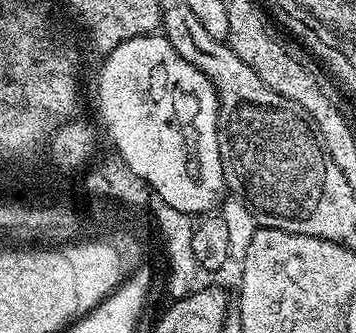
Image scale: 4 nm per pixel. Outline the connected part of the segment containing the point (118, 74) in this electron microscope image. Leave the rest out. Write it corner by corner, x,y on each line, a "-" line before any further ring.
153,34
151,36
139,36
138,38
130,38
126,42
119,44
112,52
107,53
103,57
102,63
99,65
98,76
100,81
96,84
96,100
100,103
100,116
104,119
104,128
108,131
108,136
112,139
112,144
120,159
124,161
126,166
134,170
139,178
145,180
148,187
159,199
164,200
175,210
180,210
189,214
208,214
220,204
220,191
225,191
224,171
222,170
222,158
218,150
218,130
216,123
218,122
218,110
220,103
216,97
216,87
210,82
210,78
206,78
206,74
202,74
202,70
198,70
198,66
190,66
190,62
186,62
186,58
182,58
178,54
178,50
174,50
174,46
170,46
168,39
163,34

